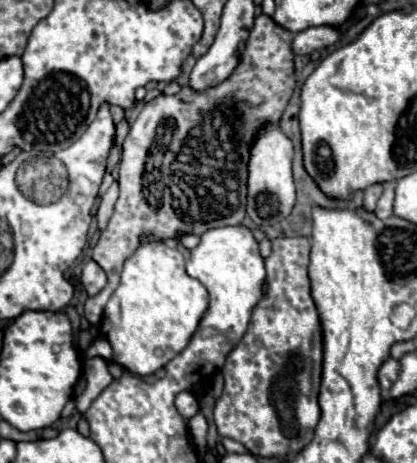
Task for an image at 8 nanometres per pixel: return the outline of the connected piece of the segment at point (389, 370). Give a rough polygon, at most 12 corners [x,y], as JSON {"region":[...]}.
{"region":[[387,359],[379,369],[383,397],[397,381],[399,361]]}

